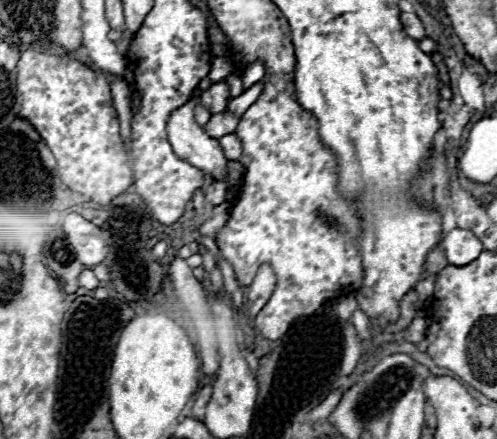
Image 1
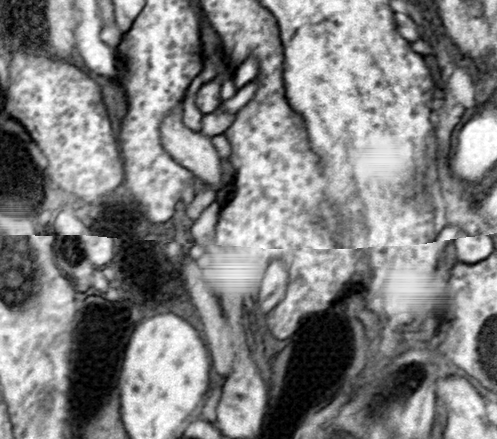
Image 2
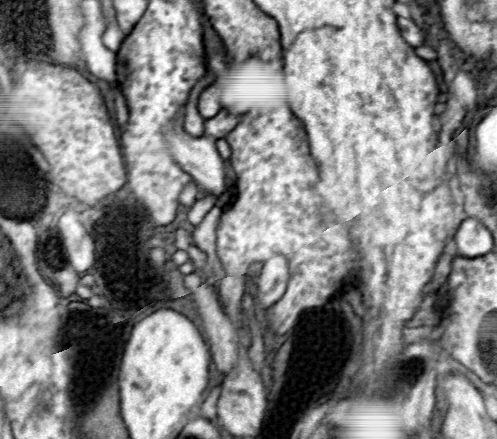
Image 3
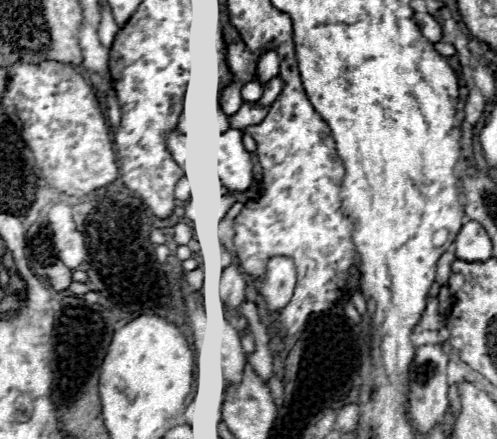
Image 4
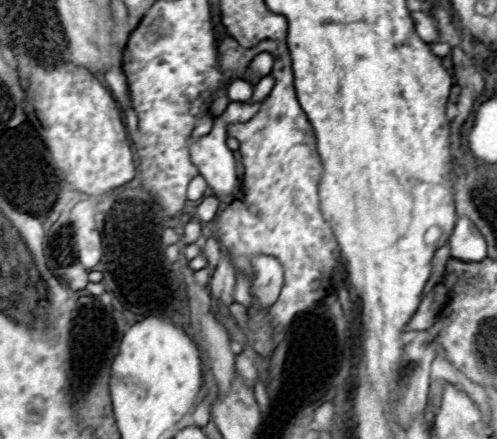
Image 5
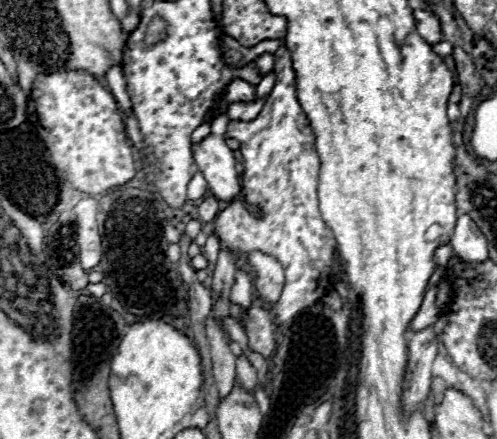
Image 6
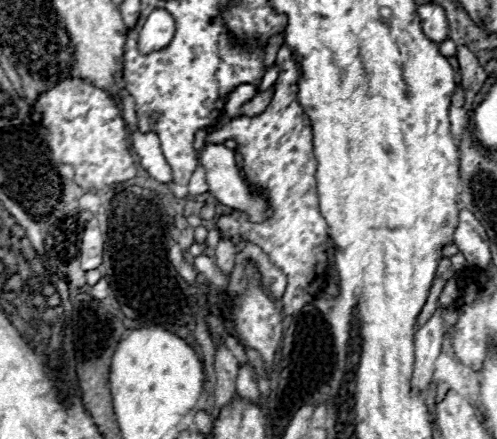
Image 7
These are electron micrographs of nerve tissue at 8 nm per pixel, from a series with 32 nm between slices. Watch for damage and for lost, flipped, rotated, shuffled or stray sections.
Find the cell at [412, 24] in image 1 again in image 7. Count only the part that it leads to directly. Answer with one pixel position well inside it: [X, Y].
[435, 26]

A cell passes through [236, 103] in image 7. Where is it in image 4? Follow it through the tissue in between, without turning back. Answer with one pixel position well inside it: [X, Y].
[253, 91]

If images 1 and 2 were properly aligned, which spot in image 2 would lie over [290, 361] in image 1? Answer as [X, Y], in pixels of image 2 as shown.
[300, 360]

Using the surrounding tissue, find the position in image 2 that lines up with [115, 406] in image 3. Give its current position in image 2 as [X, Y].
[117, 410]

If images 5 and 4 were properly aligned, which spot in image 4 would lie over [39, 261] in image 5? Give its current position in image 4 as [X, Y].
[20, 261]

